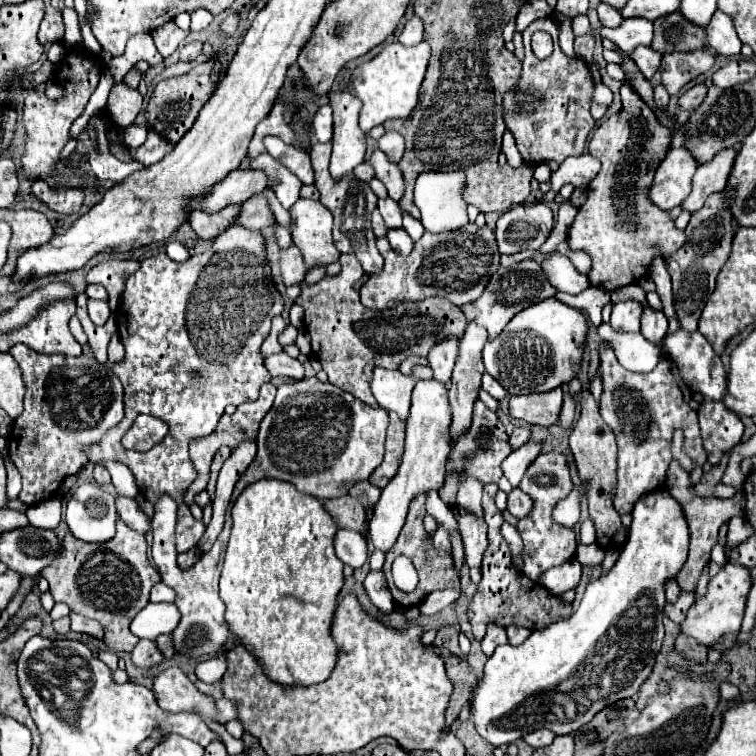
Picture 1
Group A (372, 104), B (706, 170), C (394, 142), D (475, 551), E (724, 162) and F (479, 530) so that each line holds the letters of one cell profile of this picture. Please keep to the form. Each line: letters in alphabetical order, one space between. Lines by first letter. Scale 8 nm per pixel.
A
B E
C
D F

